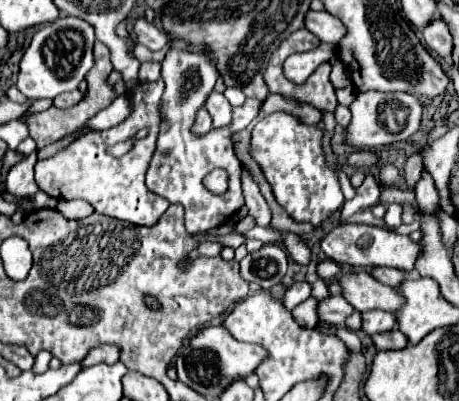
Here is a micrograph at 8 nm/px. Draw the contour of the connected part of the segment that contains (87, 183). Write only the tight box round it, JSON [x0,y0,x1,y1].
[34,80,170,226]

